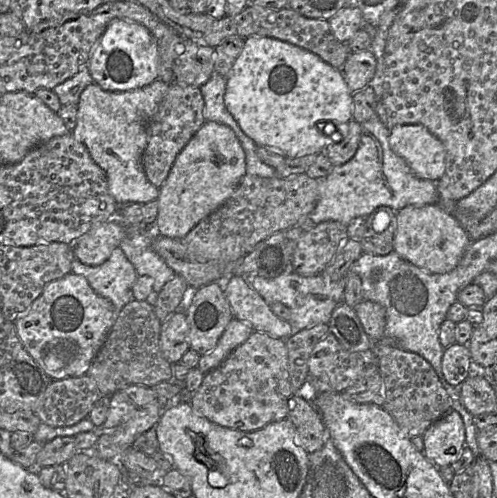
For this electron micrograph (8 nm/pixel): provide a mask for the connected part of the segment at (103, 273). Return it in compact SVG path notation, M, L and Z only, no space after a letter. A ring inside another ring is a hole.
M120 247L115 248L110 257L97 266L83 264L75 258L71 272L85 277L91 288L108 299L117 312L134 299L132 287L138 275Z

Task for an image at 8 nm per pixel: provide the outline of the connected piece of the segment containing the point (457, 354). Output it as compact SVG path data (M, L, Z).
M454 344L444 349L441 369L446 382L458 388L476 369L467 345Z

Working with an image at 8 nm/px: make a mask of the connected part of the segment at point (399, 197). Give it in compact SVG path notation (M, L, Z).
M377 116L360 124L359 146L353 157L341 165L334 165L322 181L317 204L308 217L315 223L338 221L348 225L354 218L368 216L379 206L398 211L408 205L436 204L439 199L437 181L417 176L407 163L389 146L389 129Z

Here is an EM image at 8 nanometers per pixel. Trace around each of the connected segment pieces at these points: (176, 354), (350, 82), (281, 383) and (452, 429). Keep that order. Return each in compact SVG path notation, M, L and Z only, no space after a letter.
M177 310L161 324L160 344L164 356L171 364L181 361L190 349L185 311Z
M370 50L350 53L341 72L351 93L370 84L376 70L376 59Z
M253 331L217 368L204 374L201 386L189 396L189 403L212 423L253 432L286 419L292 395L286 339Z
M450 410L422 436L424 456L438 468L457 461L465 447L465 426L460 414Z

